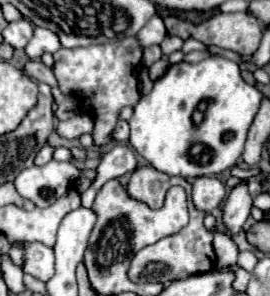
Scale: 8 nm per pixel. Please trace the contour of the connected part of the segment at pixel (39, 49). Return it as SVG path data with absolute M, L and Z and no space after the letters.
M35 27L33 39L29 41L29 45L25 47L25 53L30 59L40 59L41 56L49 52L54 54L57 49L61 49L61 41L59 37L45 27Z

